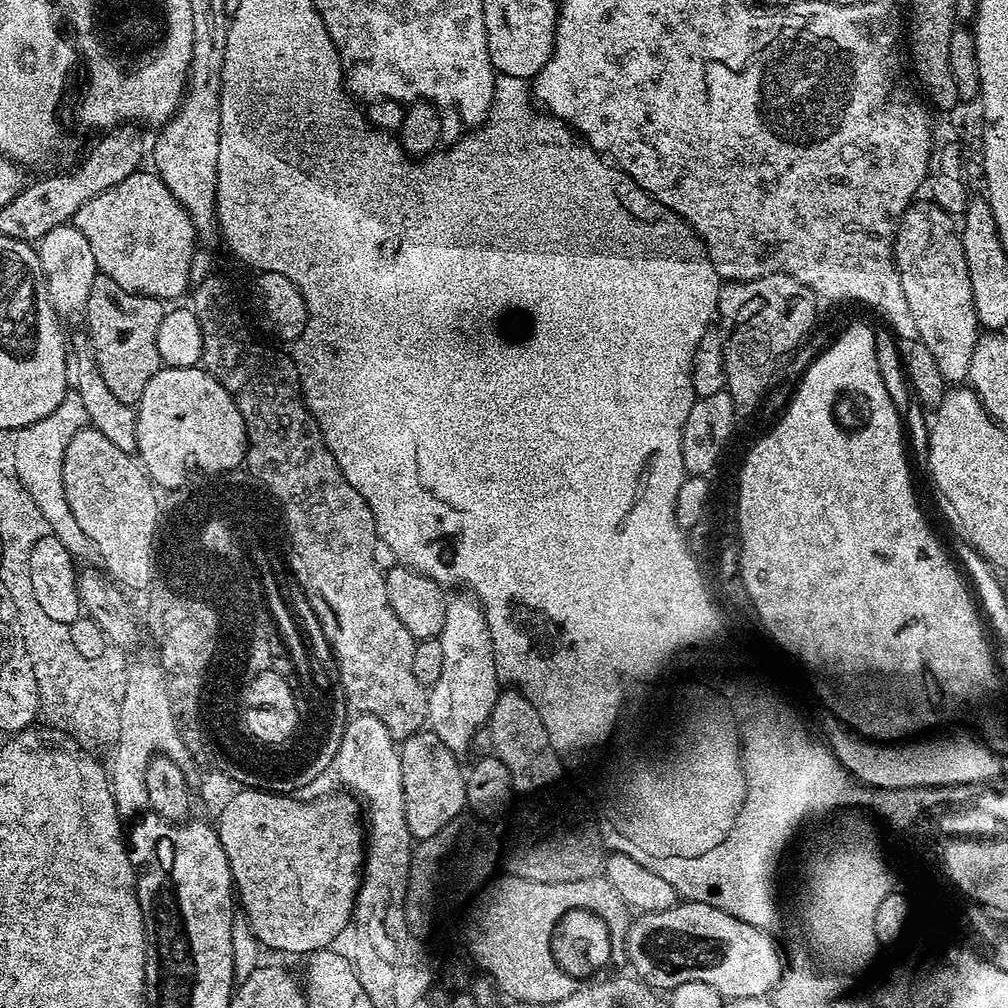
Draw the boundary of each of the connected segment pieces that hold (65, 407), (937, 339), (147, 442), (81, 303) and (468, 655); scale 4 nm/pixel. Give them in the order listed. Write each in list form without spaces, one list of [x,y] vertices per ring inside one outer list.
[[[69,391],[68,395],[62,398],[58,410],[46,414],[46,418],[30,426],[15,429],[16,441],[12,444],[11,471],[19,487],[26,493],[27,499],[41,511],[49,523],[51,533],[57,536],[63,546],[76,558],[81,558],[80,556],[90,552],[90,545],[86,534],[82,534],[82,526],[78,526],[78,522],[74,522],[74,514],[70,514],[70,506],[66,502],[62,486],[62,462],[70,438],[74,438],[74,434],[87,427],[89,423],[86,406],[82,406],[82,398],[78,398],[76,392]]]
[[[931,199],[922,200],[904,211],[896,229],[896,269],[916,323],[918,340],[934,354],[942,378],[949,385],[960,386],[968,379],[974,346],[982,335],[974,310],[970,270],[957,221]]]
[[[161,367],[159,372],[146,382],[142,398],[136,409],[136,452],[139,463],[147,476],[157,476],[163,484],[183,481],[183,476],[217,472],[223,474],[245,463],[248,454],[248,428],[244,424],[232,395],[203,367]]]
[[[59,224],[37,243],[39,264],[44,271],[44,287],[48,290],[48,300],[57,317],[72,316],[85,311],[90,298],[90,285],[98,275],[99,268],[94,260],[93,247],[77,225]]]
[[[464,595],[453,600],[451,597],[446,603],[446,618],[438,637],[442,646],[442,675],[430,686],[426,717],[436,737],[457,754],[463,754],[468,744],[470,748],[479,726],[487,725],[488,715],[492,713],[498,695],[496,656],[492,653],[484,610],[479,600]]]

